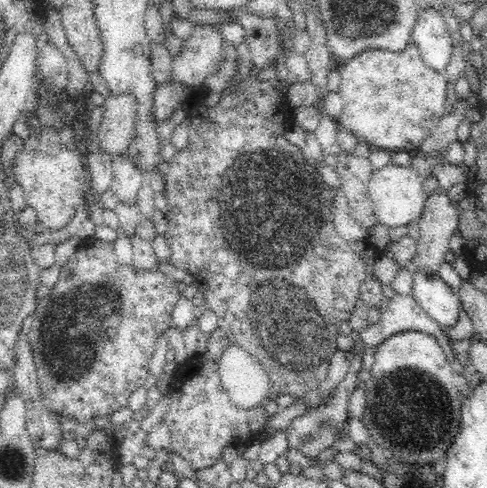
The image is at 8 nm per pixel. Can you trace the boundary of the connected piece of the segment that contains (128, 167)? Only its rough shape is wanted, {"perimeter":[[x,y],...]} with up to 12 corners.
{"perimeter":[[122,152],[112,159],[111,189],[119,202],[137,202],[142,170]]}

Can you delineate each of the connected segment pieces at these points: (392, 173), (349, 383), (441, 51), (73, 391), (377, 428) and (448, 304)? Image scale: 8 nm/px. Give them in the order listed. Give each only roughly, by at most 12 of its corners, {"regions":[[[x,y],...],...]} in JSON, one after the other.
{"regions":[[[412,167],[375,170],[367,197],[388,228],[418,221],[426,199]],[[355,343],[348,373],[320,408],[290,421],[288,448],[314,459],[346,423],[370,348]],[[435,9],[419,11],[411,42],[442,73],[452,39]],[[82,240],[28,337],[48,410],[143,387],[181,294]],[[434,335],[376,346],[361,416],[371,442],[442,465],[459,377]],[[412,272],[413,297],[442,328],[460,303],[433,272]]]}

